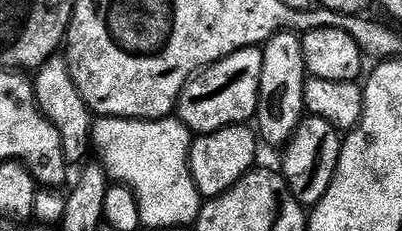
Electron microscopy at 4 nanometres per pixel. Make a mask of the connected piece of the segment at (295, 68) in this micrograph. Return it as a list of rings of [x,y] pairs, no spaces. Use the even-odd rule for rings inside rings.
[[[294,32],[275,34],[261,47],[261,52],[264,56],[264,68],[260,76],[256,130],[265,145],[267,142],[270,146],[282,148],[293,138],[306,114],[304,92],[308,71],[302,55],[302,39]]]

